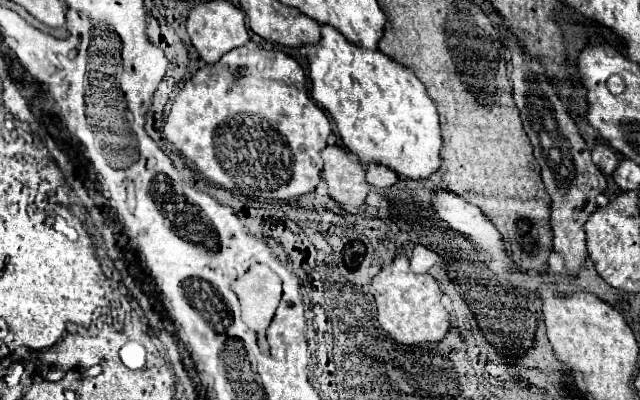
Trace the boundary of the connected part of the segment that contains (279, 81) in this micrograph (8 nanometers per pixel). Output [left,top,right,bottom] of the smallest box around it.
[164,44,332,200]

